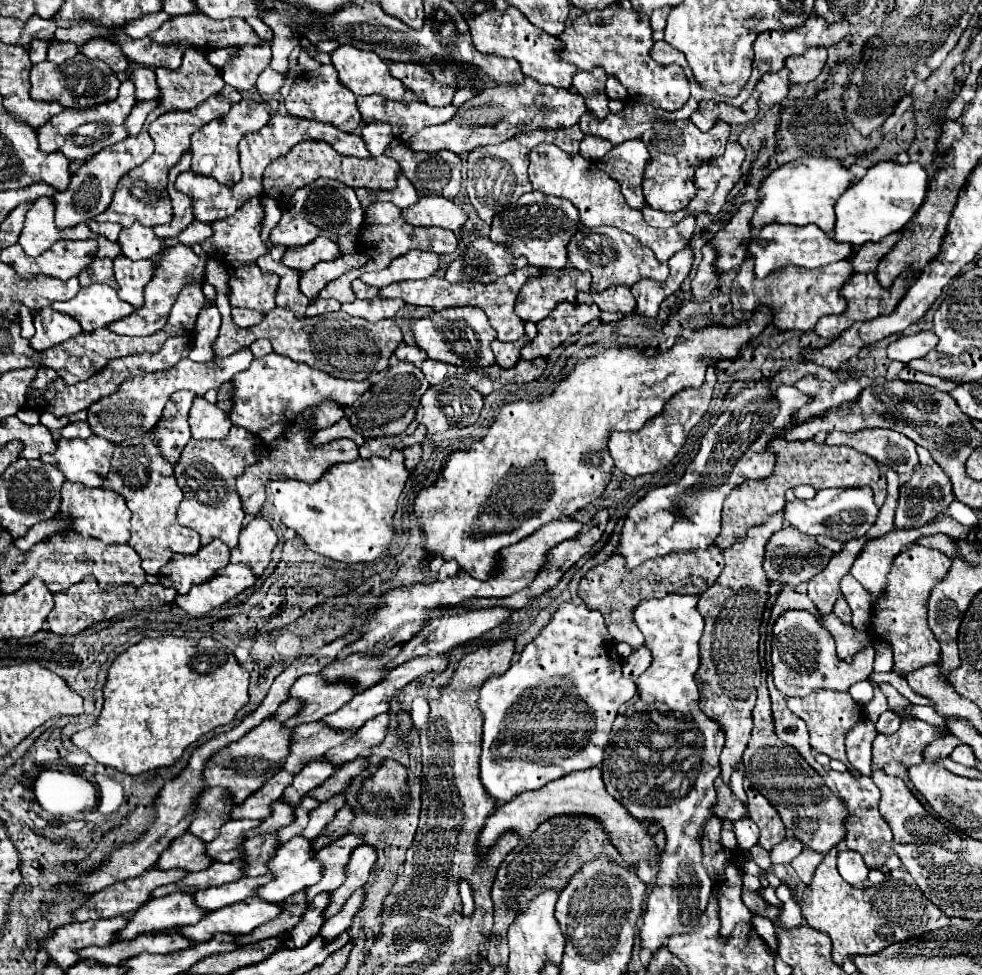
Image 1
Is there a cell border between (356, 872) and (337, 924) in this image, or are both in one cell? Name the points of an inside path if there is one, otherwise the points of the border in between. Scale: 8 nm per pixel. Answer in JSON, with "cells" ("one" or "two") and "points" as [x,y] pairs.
{"cells":"two","points":[[325,921],[335,916],[346,903],[346,900],[349,900],[362,888]]}

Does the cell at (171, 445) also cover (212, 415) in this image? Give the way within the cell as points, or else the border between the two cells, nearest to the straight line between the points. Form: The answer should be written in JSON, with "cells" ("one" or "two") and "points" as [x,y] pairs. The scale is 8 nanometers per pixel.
{"cells":"two","points":[[191,439],[188,418],[194,398],[197,398],[197,396]]}

